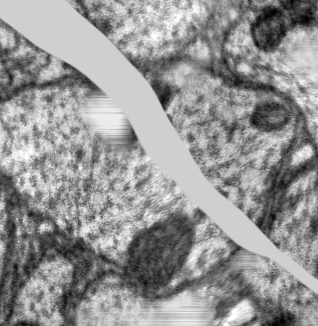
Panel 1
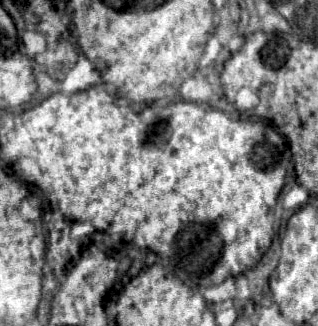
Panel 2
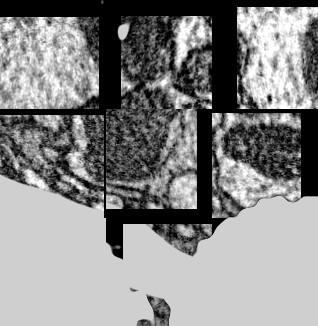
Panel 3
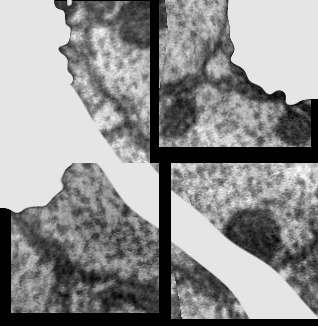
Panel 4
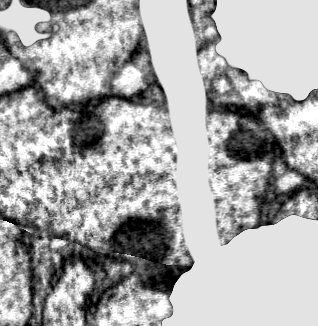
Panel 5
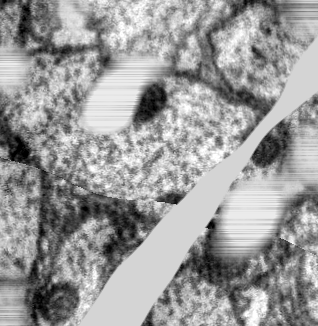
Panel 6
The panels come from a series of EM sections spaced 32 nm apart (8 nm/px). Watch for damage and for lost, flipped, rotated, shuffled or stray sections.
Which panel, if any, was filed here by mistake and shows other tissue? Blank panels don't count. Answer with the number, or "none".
3

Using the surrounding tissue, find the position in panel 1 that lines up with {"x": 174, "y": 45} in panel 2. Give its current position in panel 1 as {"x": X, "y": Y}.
{"x": 184, "y": 2}

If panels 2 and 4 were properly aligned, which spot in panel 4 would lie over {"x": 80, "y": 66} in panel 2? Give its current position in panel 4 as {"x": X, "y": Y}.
{"x": 103, "y": 107}

